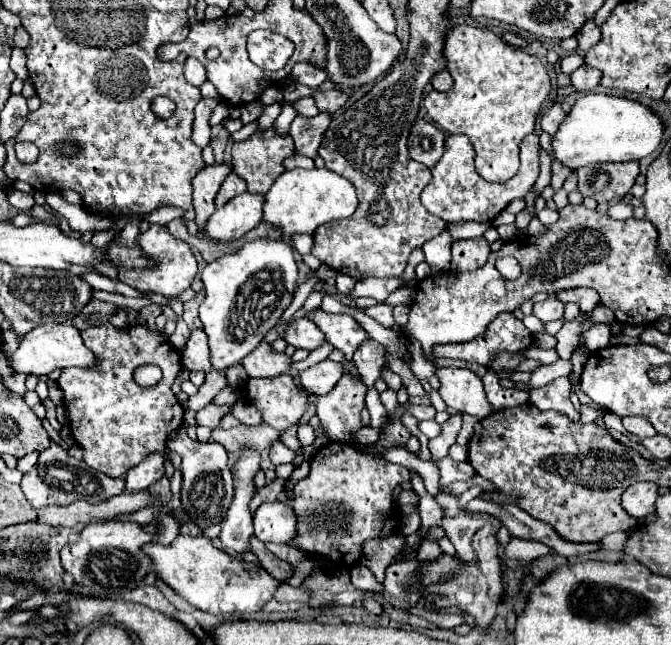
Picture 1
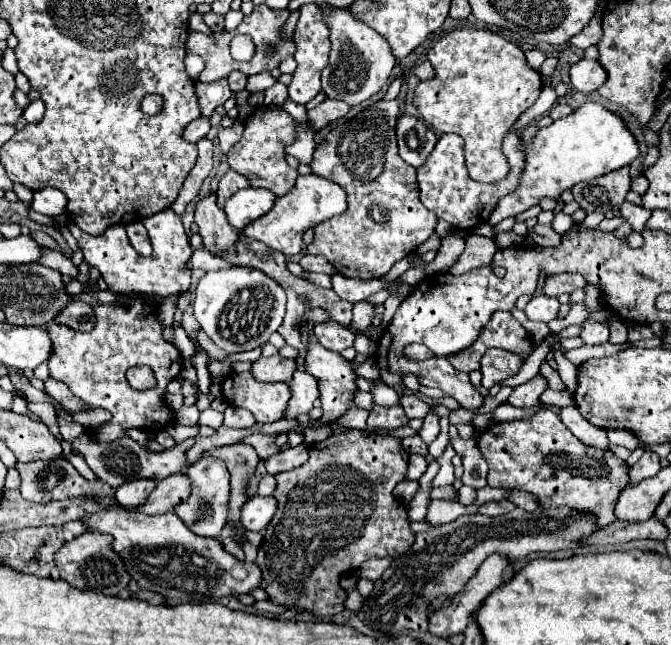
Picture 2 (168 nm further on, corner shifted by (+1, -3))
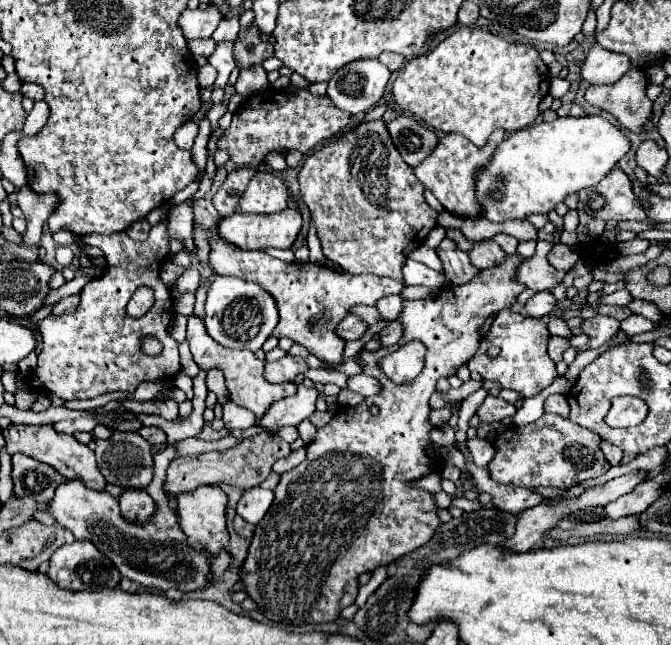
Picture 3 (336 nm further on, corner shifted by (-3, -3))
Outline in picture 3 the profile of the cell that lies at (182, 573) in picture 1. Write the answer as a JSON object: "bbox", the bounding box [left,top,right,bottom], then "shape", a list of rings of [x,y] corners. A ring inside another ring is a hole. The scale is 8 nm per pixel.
{"bbox":[49,445,211,593],"shape":[[[167,445],[165,451],[155,455],[155,477],[147,487],[147,493],[155,499],[157,511],[151,515],[147,523],[129,523],[123,519],[119,501],[107,491],[95,491],[85,487],[83,481],[67,481],[57,487],[55,497],[49,501],[49,513],[57,519],[59,525],[69,529],[75,539],[91,541],[103,555],[107,555],[123,577],[131,581],[159,589],[179,589],[183,593],[201,591],[211,585],[211,559],[203,555],[203,551],[195,551],[195,547],[187,547],[187,539],[179,527],[177,513],[167,503],[163,493],[163,481],[167,465],[177,457],[177,449]]]}

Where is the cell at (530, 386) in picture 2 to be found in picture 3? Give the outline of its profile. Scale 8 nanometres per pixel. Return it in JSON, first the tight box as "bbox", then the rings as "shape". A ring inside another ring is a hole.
{"bbox":[477,395,517,423],"shape":[[[491,395],[477,409],[481,423],[495,423],[495,421],[501,421],[503,417],[513,417],[515,413],[517,413],[515,405],[503,401],[499,397],[491,397]]]}

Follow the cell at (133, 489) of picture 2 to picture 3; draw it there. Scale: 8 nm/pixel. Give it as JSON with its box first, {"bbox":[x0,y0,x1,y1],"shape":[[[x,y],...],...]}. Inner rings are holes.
{"bbox":[119,489,155,521],"shape":[[[125,489],[119,497],[121,515],[129,521],[147,521],[155,511],[155,501],[145,489]]]}

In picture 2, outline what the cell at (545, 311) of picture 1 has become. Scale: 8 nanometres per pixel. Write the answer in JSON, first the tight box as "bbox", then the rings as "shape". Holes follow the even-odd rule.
{"bbox":[525,295,559,323],"shape":[[[547,295],[533,297],[525,307],[525,313],[531,321],[545,321],[545,323],[555,319],[557,311],[559,311],[559,301],[555,297],[547,297]]]}

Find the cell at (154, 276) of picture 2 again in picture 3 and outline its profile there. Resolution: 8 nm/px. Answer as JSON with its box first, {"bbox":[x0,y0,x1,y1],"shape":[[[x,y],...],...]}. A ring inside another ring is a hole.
{"bbox":[29,203,181,399],"shape":[[[173,203],[165,207],[163,219],[159,225],[151,227],[149,239],[145,243],[133,241],[125,231],[115,233],[115,235],[83,235],[81,241],[85,245],[99,247],[104,253],[107,269],[101,277],[91,279],[83,291],[81,291],[81,303],[75,313],[69,315],[47,315],[43,321],[39,321],[41,335],[43,335],[43,353],[39,355],[39,365],[33,371],[33,379],[29,381],[33,389],[43,387],[43,391],[49,391],[53,395],[61,395],[63,399],[91,399],[103,393],[113,393],[113,391],[125,391],[133,393],[139,383],[143,381],[155,381],[155,379],[169,379],[181,371],[179,365],[179,351],[177,351],[177,341],[169,335],[169,323],[173,317],[173,301],[171,301],[171,289],[159,279],[159,267],[163,259],[169,255],[169,233],[167,233],[167,221],[171,213]],[[147,285],[155,291],[155,303],[153,307],[139,319],[129,317],[125,307],[131,295],[135,293],[137,287]],[[145,337],[157,337],[159,343],[163,345],[161,355],[149,357],[143,349],[141,343]]]}

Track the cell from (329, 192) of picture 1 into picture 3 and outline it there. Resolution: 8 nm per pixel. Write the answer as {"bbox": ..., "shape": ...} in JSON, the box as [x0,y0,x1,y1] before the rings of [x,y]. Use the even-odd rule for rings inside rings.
{"bbox":[219,209,303,249],"shape":[[[283,209],[279,213],[271,215],[255,215],[255,213],[233,213],[227,217],[219,219],[219,233],[225,241],[241,247],[241,249],[267,249],[267,247],[277,247],[277,249],[289,249],[299,231],[301,231],[303,219],[297,209]]]}

